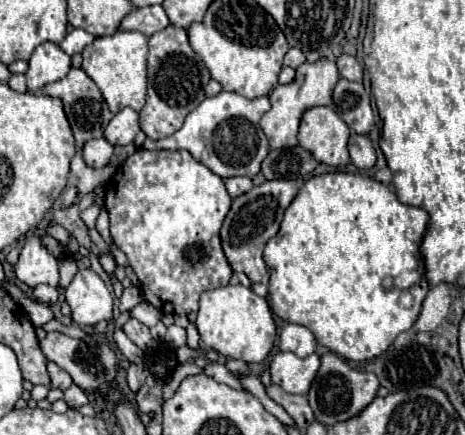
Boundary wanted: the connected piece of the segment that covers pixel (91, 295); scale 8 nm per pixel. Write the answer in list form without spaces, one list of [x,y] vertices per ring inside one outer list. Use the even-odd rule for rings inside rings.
[[[90,268],[78,270],[70,286],[66,288],[66,302],[72,308],[72,320],[76,324],[98,324],[100,320],[110,320],[112,318],[112,296],[104,284],[104,280]]]

